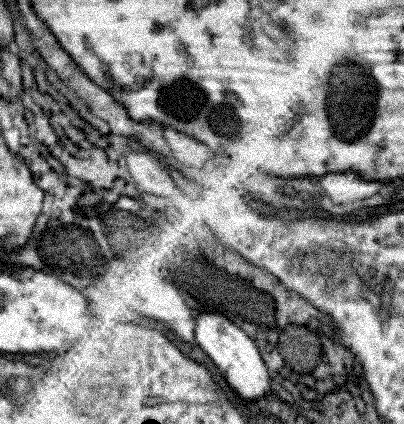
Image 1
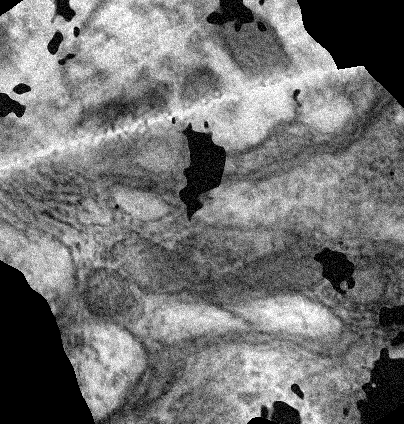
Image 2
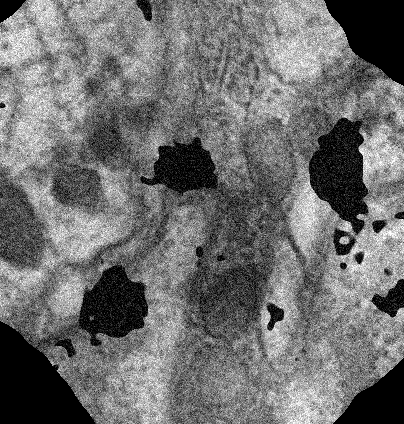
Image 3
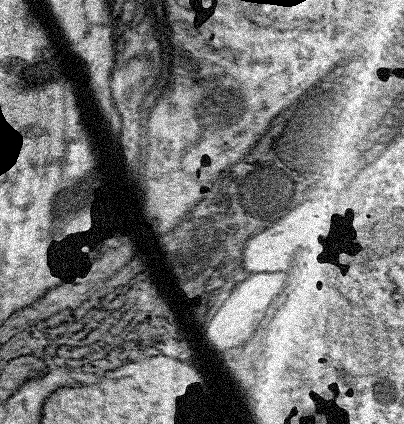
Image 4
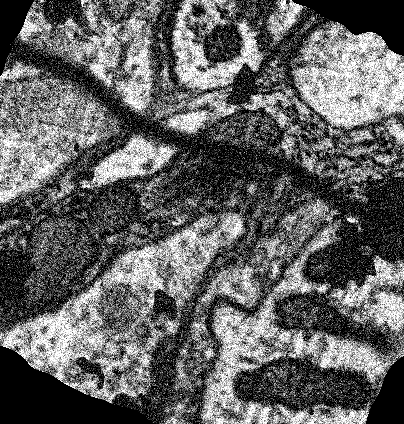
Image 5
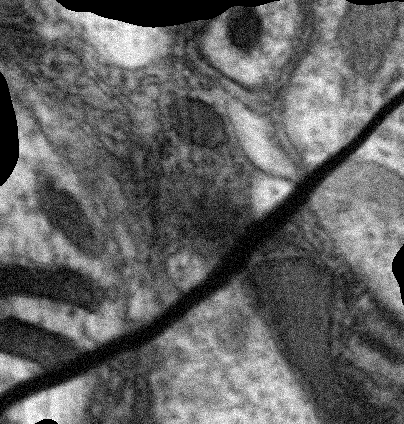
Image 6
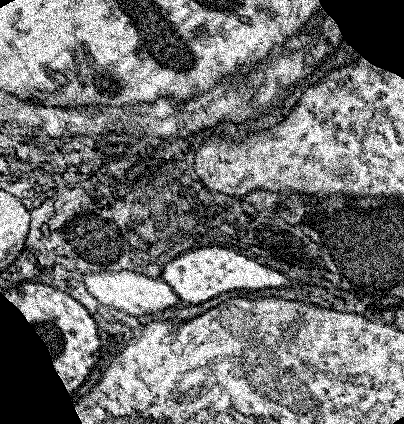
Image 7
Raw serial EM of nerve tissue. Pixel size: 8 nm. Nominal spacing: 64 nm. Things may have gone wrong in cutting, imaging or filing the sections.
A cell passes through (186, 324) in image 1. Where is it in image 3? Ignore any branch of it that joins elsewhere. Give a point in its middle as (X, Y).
(314, 204)

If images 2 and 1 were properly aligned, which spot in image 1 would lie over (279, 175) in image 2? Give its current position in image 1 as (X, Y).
(278, 210)

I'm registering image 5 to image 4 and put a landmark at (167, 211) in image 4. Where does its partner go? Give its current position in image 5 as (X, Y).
(193, 227)

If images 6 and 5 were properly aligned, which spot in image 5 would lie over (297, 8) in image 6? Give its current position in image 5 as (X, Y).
(191, 1)

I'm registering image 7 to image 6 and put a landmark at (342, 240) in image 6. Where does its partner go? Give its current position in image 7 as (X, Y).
(333, 325)

